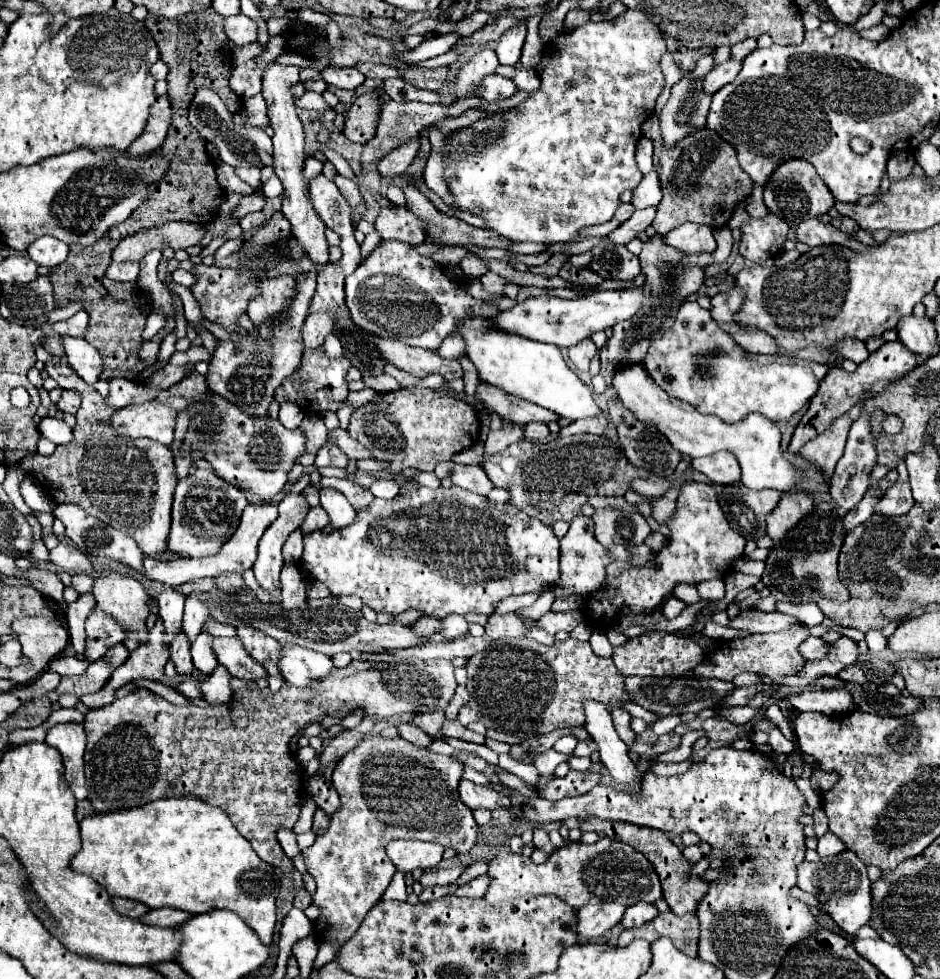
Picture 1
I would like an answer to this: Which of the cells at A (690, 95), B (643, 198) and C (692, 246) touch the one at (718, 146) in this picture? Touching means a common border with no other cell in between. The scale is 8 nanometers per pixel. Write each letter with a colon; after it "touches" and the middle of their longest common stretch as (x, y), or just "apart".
A: touches (682, 139)
B: touches (659, 186)
C: touches (689, 221)

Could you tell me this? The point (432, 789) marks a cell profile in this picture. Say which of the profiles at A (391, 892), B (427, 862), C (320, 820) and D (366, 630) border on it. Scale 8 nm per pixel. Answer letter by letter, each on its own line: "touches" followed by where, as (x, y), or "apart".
A: touches (388, 885)
B: touches (407, 838)
C: touches (327, 828)
D: apart

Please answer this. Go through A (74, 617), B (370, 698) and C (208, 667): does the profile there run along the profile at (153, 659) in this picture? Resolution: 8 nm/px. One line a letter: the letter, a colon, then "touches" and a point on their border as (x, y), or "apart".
A: apart
B: touches (103, 705)
C: apart

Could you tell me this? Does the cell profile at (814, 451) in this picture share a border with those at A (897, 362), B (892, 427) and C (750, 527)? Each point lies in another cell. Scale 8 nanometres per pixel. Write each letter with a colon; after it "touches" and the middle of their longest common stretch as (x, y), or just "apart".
A: touches (823, 432)
B: apart
C: apart

